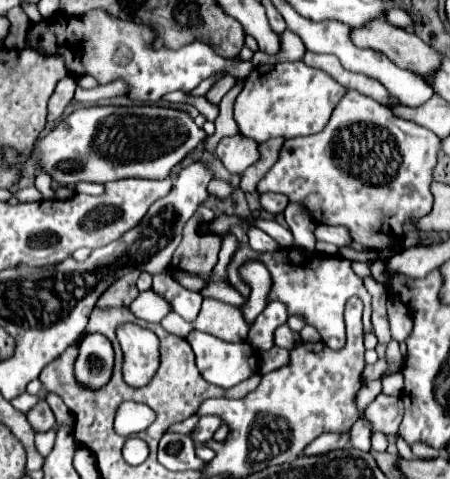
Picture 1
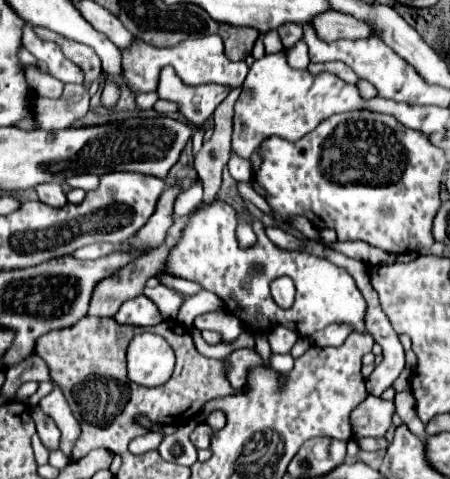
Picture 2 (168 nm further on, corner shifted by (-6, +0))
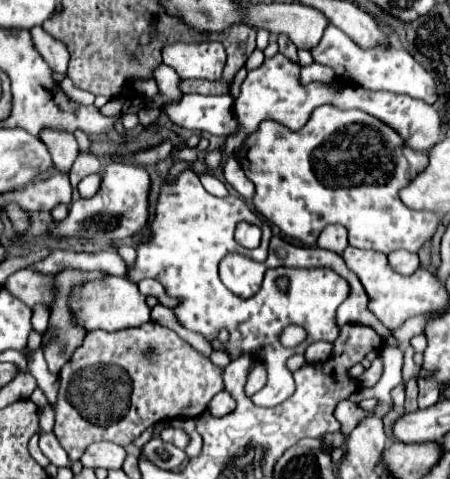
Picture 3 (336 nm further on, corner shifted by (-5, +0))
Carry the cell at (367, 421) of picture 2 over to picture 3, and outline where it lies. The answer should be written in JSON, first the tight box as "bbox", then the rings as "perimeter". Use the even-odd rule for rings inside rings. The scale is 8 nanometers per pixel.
{"bbox":[335,401,367,435],"perimeter":[[[339,401],[339,405],[335,407],[335,419],[341,423],[341,431],[343,431],[345,435],[349,435],[351,429],[353,429],[363,417],[367,417],[367,413],[361,411],[361,409],[359,409],[355,403],[351,403],[351,401]]]}

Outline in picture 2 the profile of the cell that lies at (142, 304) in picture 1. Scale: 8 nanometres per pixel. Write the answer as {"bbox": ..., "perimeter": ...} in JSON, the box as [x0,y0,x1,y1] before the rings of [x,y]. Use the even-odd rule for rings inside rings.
{"bbox":[114,295,162,327],"perimeter":[[[140,295],[134,299],[128,299],[120,311],[114,315],[114,319],[118,323],[128,323],[128,325],[142,325],[142,327],[150,327],[150,325],[158,325],[162,319],[158,307],[154,305],[154,301],[150,301],[148,297]]]}

